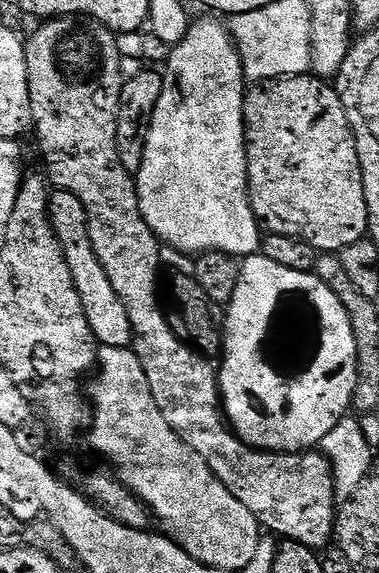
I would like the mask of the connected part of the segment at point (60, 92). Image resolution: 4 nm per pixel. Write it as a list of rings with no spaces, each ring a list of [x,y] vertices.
[[[89,16],[51,18],[39,26],[42,27],[26,42],[26,59],[30,107],[34,117],[32,126],[35,131],[38,129],[38,146],[46,161],[45,173],[57,189],[72,192],[72,196],[76,196],[76,200],[80,200],[86,209],[92,248],[104,272],[108,272],[108,280],[112,280],[112,288],[116,288],[116,296],[120,296],[128,312],[128,320],[132,320],[132,349],[148,376],[152,396],[164,420],[168,420],[176,436],[180,436],[180,440],[184,440],[192,452],[206,461],[220,484],[224,484],[224,488],[228,488],[228,492],[232,492],[232,496],[236,496],[236,500],[240,500],[240,504],[244,504],[244,508],[256,516],[263,531],[282,540],[304,544],[315,552],[329,547],[336,517],[336,491],[334,470],[325,454],[272,454],[265,450],[255,450],[242,441],[224,417],[215,367],[210,367],[203,355],[183,342],[174,333],[171,319],[162,315],[162,306],[158,303],[158,269],[162,266],[163,247],[140,212],[135,179],[126,171],[124,164],[120,164],[116,148],[118,105],[124,81],[122,50],[118,47],[119,35]]]

